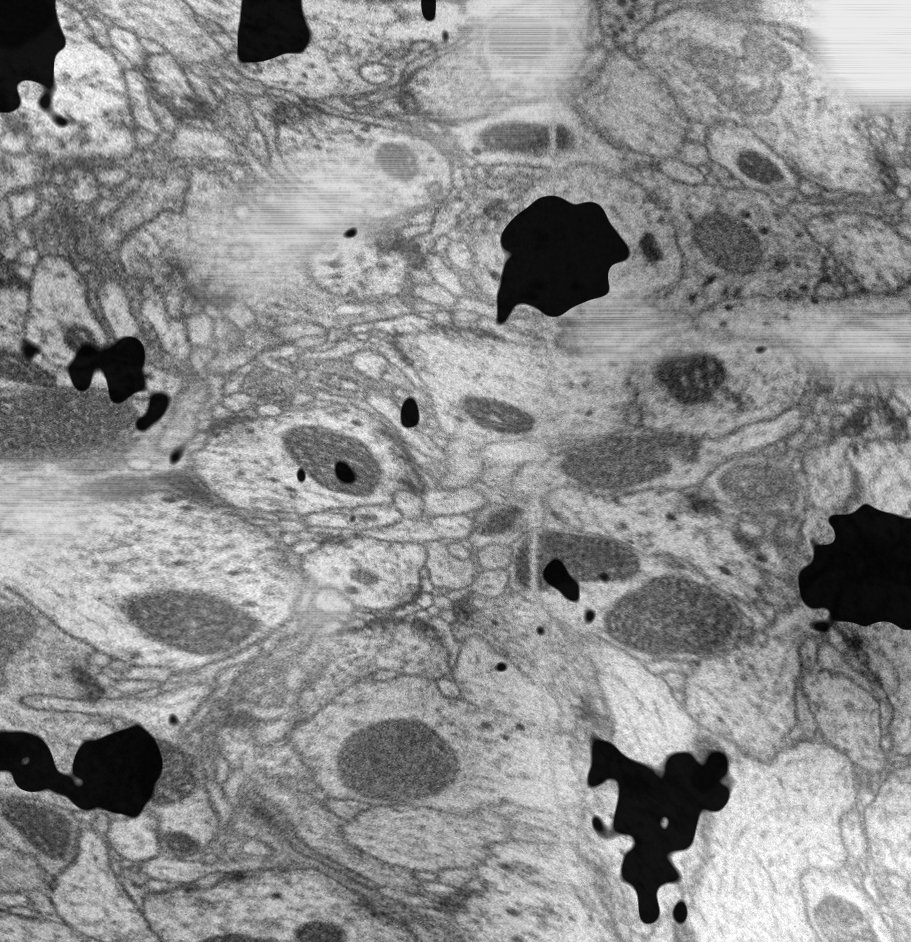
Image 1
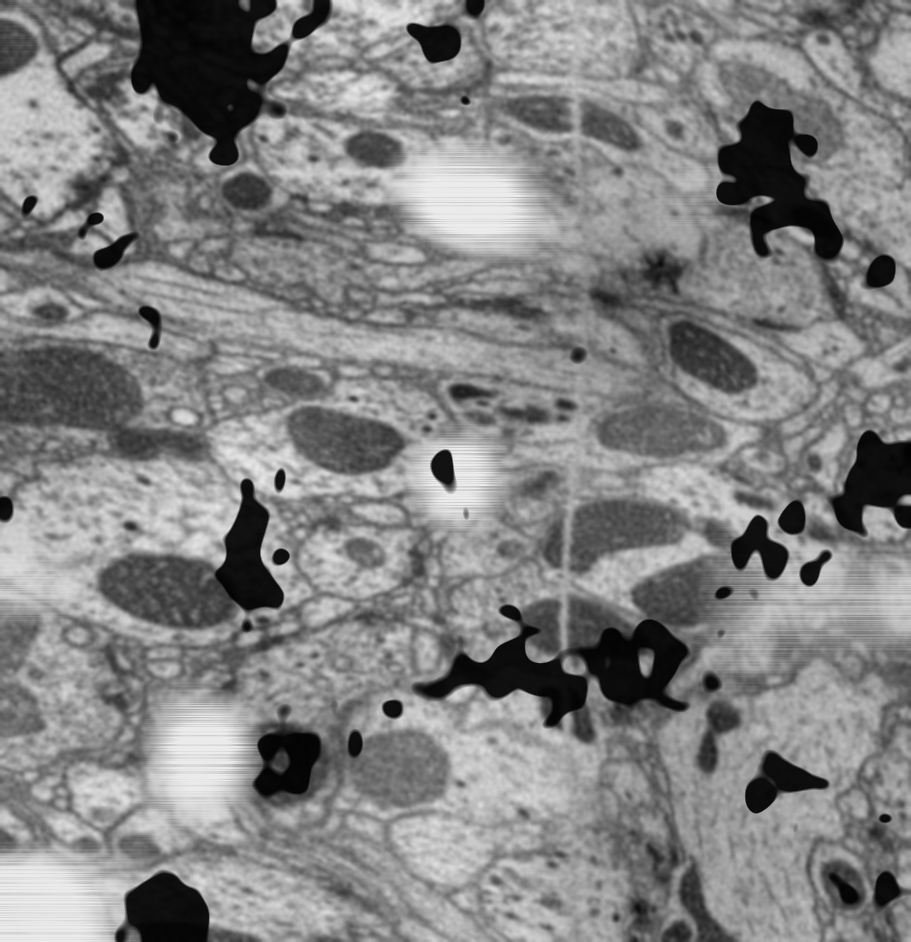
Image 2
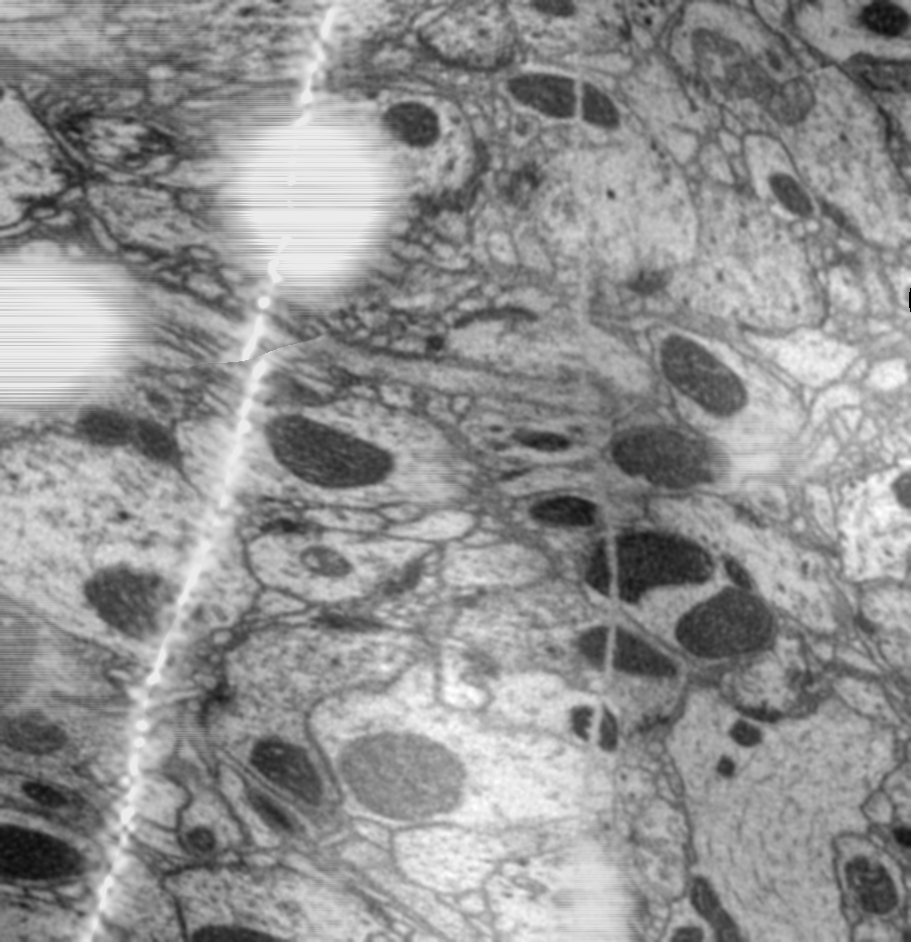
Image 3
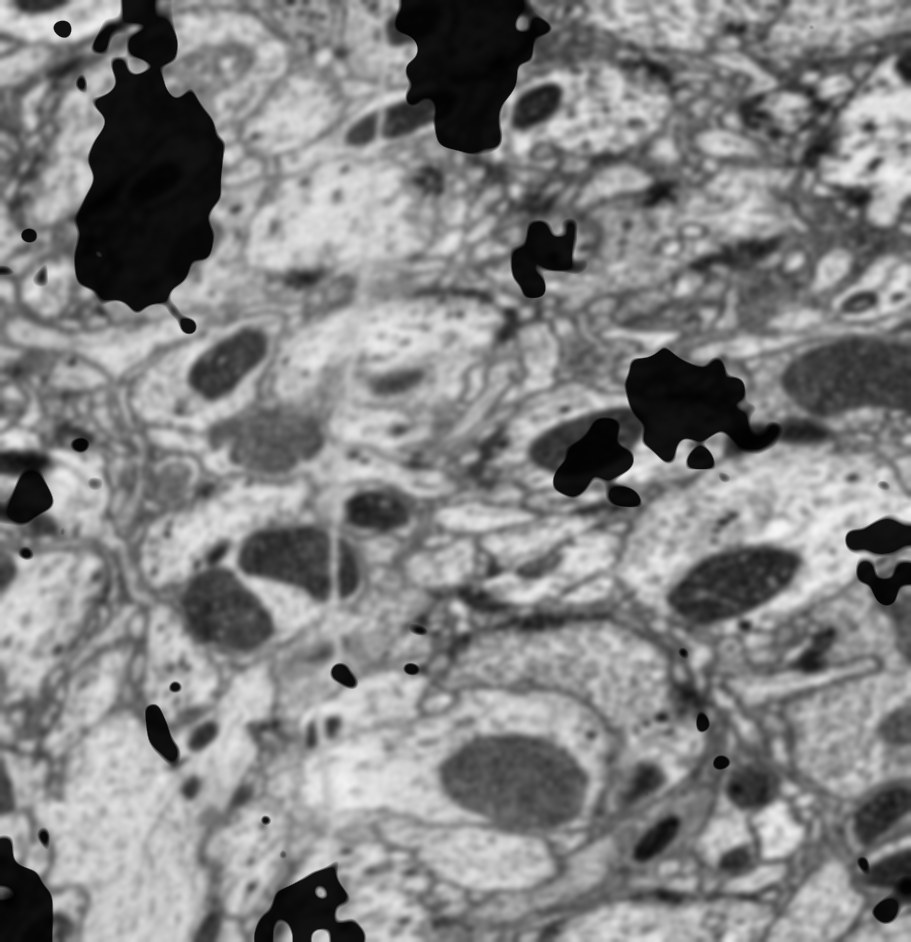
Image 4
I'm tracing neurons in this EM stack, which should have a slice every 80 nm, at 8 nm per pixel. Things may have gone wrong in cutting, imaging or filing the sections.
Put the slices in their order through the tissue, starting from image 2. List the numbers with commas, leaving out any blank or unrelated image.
2, 3, 4, 1

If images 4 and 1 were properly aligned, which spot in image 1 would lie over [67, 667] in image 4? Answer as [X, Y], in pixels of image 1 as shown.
[885, 702]

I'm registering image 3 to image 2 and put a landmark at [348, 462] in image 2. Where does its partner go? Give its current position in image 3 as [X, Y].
[326, 472]

